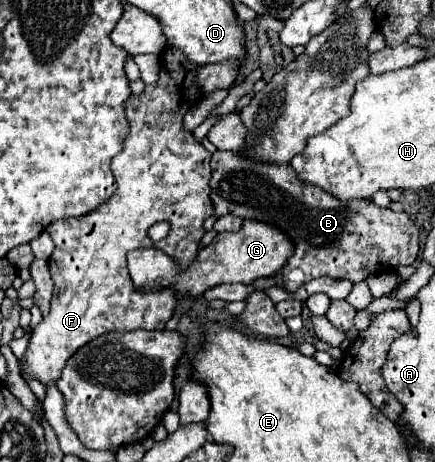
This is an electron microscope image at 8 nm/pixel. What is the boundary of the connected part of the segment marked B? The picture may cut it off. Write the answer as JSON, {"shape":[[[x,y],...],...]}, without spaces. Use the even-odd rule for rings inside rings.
{"shape":[[[216,151],[212,155],[212,179],[210,179],[210,199],[214,217],[220,215],[238,215],[246,219],[258,219],[280,227],[284,233],[290,235],[294,241],[294,255],[292,261],[282,267],[282,279],[286,291],[296,291],[304,283],[316,277],[334,277],[334,279],[348,279],[352,283],[364,281],[370,273],[380,271],[394,271],[400,265],[412,265],[418,257],[418,227],[406,213],[396,213],[386,207],[378,207],[368,199],[362,201],[348,201],[342,203],[334,195],[320,191],[320,187],[312,187],[310,183],[302,183],[296,171],[290,165],[266,165],[266,163],[252,163],[240,159],[232,151]]]}

